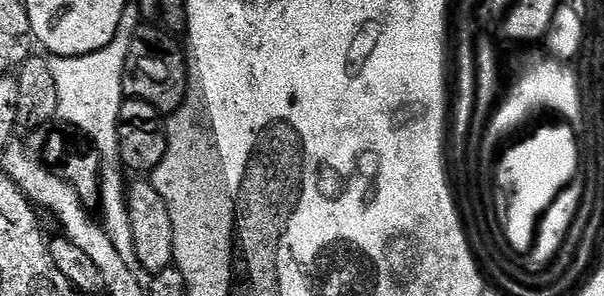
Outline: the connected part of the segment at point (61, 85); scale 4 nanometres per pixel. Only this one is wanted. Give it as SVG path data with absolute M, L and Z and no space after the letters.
M122 31L115 35L110 45L99 51L82 57L53 57L49 63L51 73L55 75L55 91L61 93L64 124L84 134L106 162L116 162L121 152L117 142L117 120L125 97L125 64L134 40L134 34Z

